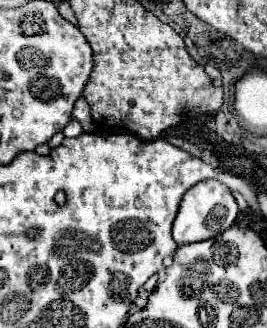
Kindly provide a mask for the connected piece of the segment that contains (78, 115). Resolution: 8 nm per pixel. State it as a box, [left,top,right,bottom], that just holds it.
[72,98,96,132]

